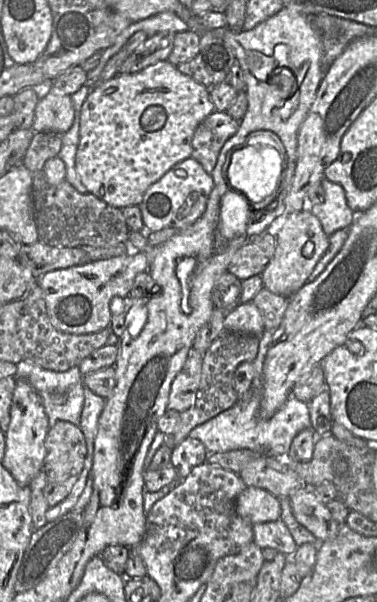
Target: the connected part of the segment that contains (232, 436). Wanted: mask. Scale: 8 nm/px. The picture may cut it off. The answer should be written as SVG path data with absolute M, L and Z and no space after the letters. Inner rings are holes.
M275 330L264 331L260 336L258 354L253 361L255 378L253 387L258 390L246 407L235 404L210 420L196 426L189 432L191 438L199 439L209 453L224 452L235 449L251 449L268 456L285 457L290 450L295 436L304 429L312 428L309 402L303 402L291 392L284 405L270 418L260 415L259 407L262 392L263 370L266 355Z

